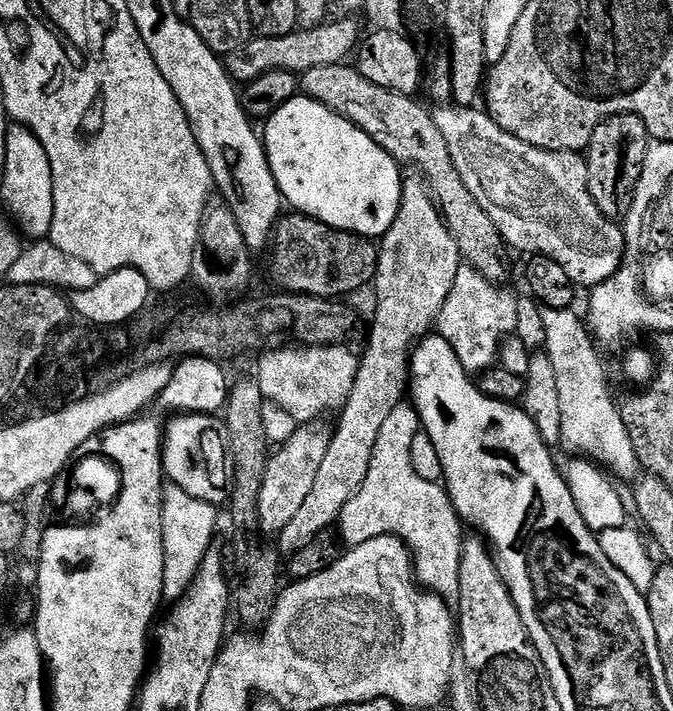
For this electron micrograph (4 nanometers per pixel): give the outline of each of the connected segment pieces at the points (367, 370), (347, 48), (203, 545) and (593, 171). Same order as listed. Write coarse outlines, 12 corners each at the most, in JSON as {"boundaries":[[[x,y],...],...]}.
{"boundaries":[[[427,183],[378,244],[376,325],[298,514],[297,552],[358,494],[409,391],[409,349],[462,265]],[[357,17],[256,36],[227,53],[228,75],[302,74],[341,64],[361,43]],[[164,485],[164,595],[183,596],[213,547],[217,505]],[[607,116],[586,149],[598,210],[627,217],[649,145],[644,120]]]}

